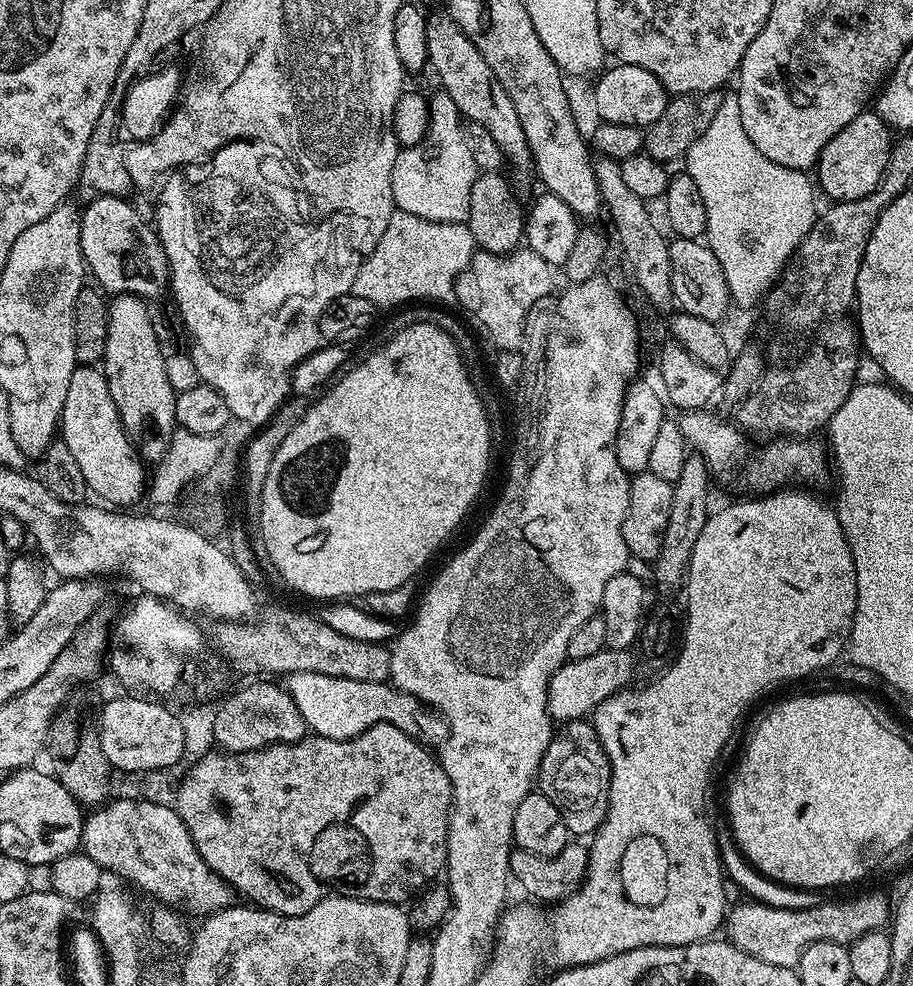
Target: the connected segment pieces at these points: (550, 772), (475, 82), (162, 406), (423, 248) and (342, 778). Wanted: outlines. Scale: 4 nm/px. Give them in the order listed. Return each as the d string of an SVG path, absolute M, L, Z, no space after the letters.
M587 719L569 720L555 729L546 754L540 759L538 791L562 814L569 833L576 838L591 837L604 820L608 809L610 766L600 739Z
M439 15L431 17L426 30L428 62L431 71L436 71L436 76L440 79L439 87L452 99L454 106L458 106L461 117L467 118L473 124L481 124L490 134L490 138L498 142L509 165L513 164L520 172L531 173L533 167L530 146L526 142L522 122L518 122L514 102L510 102L510 94L502 90L502 82L494 78L494 70L490 70L486 58L482 58L468 35L447 15Z
M116 294L108 300L108 329L106 330L106 350L104 351L104 358L102 361L102 371L106 382L110 386L110 398L114 398L114 406L120 415L120 421L125 430L128 431L128 436L132 439L132 443L136 445L136 451L140 454L140 459L145 462L159 462L168 452L173 439L178 431L176 422L176 394L177 389L172 388L172 380L168 377L168 364L164 361L164 352L160 349L160 340L156 337L156 324L152 321L152 316L148 313L149 305L145 303L139 296L131 294Z
M393 211L382 238L378 238L378 246L363 257L357 267L356 277L352 283L351 295L364 298L375 304L377 309L394 308L413 302L435 302L440 304L450 299L454 294L456 279L469 271L472 256L478 251L474 242L474 234L470 234L467 223L430 222L426 218L418 218L414 214Z
M375 724L362 734L349 740L331 740L315 734L305 735L293 744L272 744L249 752L208 752L192 764L192 769L180 780L174 807L182 818L190 838L202 856L206 866L221 876L233 890L245 896L245 901L265 912L277 912L283 916L306 914L323 896L349 896L359 900L373 900L383 904L403 905L412 895L431 885L436 875L443 873L448 858L448 813L452 807L452 787L435 755L423 748L417 737L407 736L398 726Z

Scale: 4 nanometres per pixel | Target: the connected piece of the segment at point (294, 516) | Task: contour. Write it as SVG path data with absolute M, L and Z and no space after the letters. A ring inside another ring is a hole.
M422 324L402 330L395 339L385 339L382 345L385 349L370 353L357 368L349 367L348 376L341 375L317 404L309 403L308 412L278 447L261 494L258 533L279 579L285 580L294 591L313 596L321 602L340 602L374 590L394 590L394 586L402 586L402 582L416 578L427 566L428 559L439 550L440 543L463 522L464 515L479 498L484 479L488 476L488 459L492 456L492 424L450 334L436 325Z

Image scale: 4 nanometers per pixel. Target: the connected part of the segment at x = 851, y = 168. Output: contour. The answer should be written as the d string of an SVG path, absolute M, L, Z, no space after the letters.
M865 110L850 122L850 126L842 126L830 142L822 150L820 159L814 165L814 180L829 196L829 201L839 202L853 200L870 194L878 186L882 178L882 170L886 170L886 162L892 153L894 143L893 129L875 110Z

